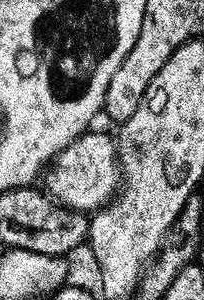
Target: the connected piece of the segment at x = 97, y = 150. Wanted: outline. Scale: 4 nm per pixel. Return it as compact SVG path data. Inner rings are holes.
M86 131L58 153L52 162L53 189L51 193L60 204L86 215L106 206L114 200L119 189L117 147L112 136Z

